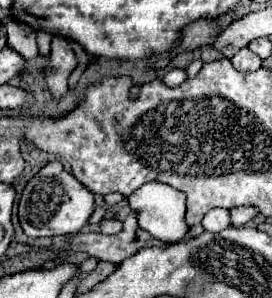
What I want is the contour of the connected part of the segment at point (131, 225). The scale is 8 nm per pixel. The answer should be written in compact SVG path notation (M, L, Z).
M130 214L124 220L124 230L116 236L96 234L96 232L78 232L74 236L68 236L68 242L70 242L70 250L74 252L84 252L98 260L108 260L116 264L134 256L142 248L166 246L164 242L156 240L154 236L150 236L146 230L138 226L136 214Z

